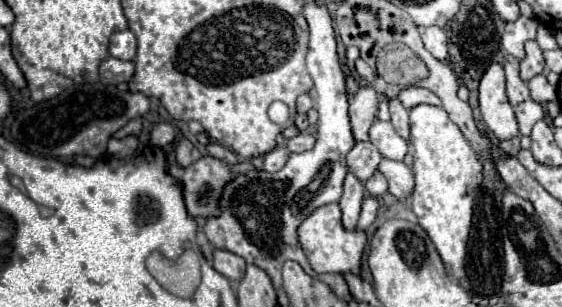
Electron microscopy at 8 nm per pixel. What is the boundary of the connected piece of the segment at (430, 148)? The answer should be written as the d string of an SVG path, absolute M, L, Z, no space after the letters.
M418 104L410 110L410 144L414 150L412 170L416 178L412 210L452 276L462 278L466 244L472 227L472 194L484 180L482 160L440 106Z

